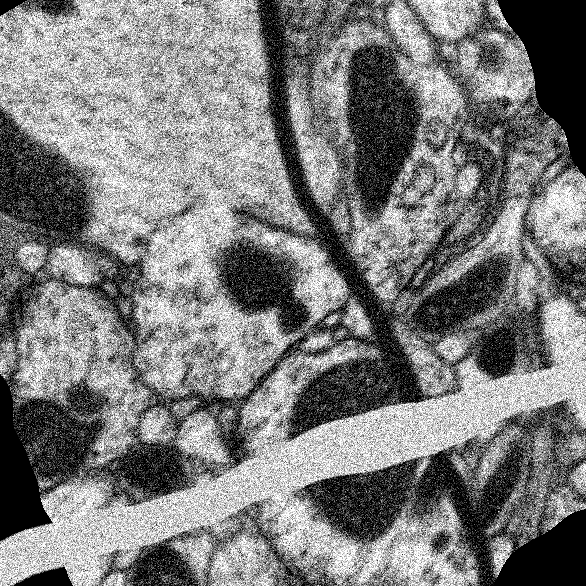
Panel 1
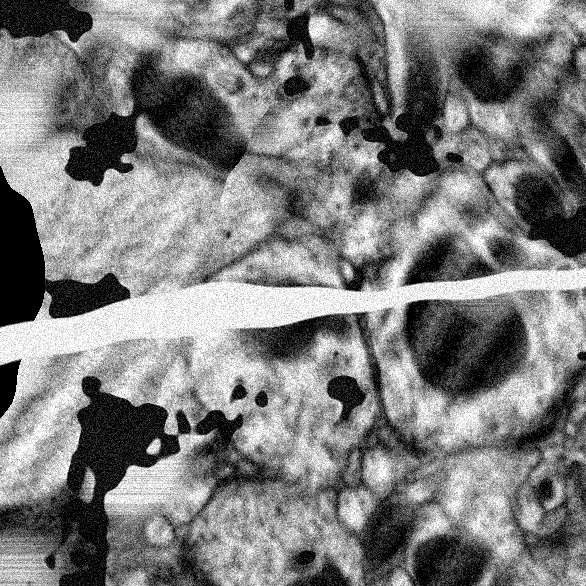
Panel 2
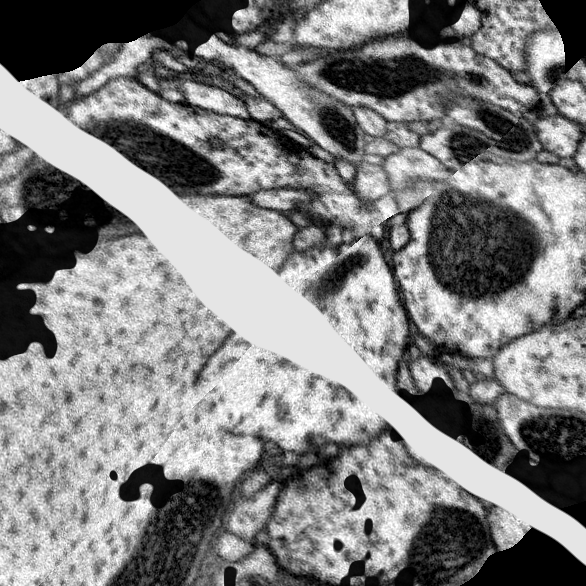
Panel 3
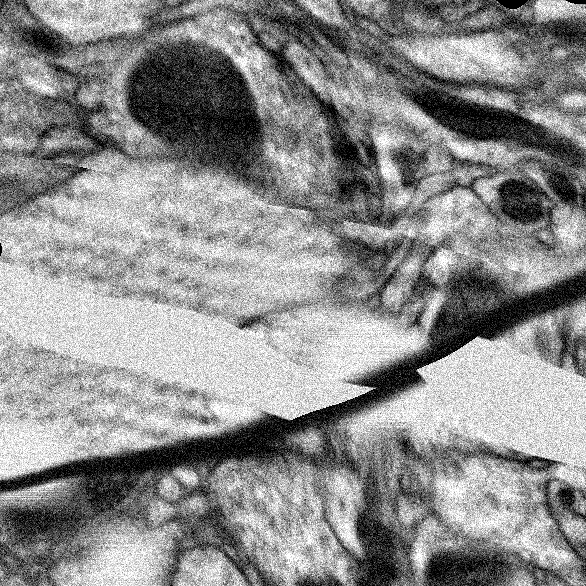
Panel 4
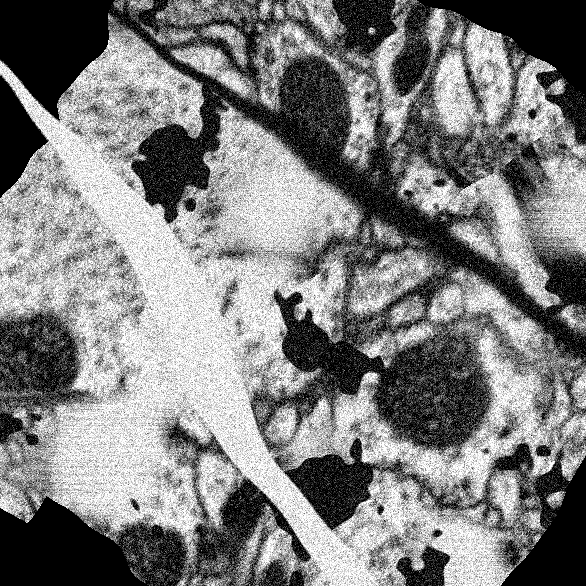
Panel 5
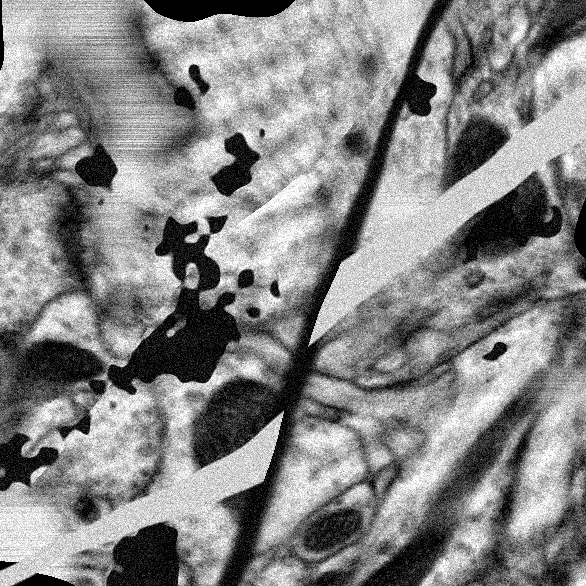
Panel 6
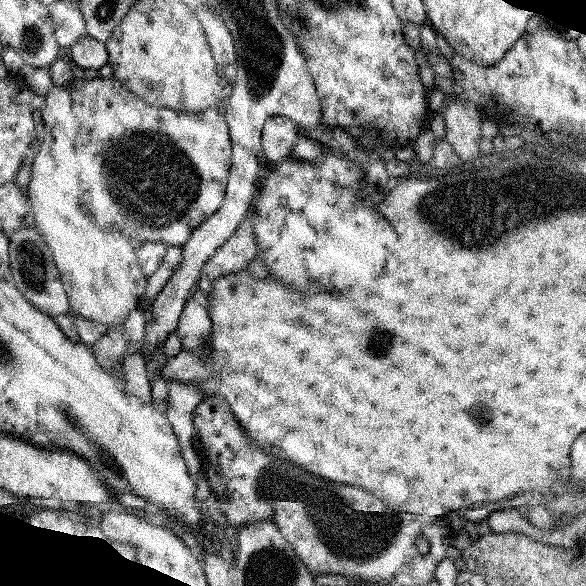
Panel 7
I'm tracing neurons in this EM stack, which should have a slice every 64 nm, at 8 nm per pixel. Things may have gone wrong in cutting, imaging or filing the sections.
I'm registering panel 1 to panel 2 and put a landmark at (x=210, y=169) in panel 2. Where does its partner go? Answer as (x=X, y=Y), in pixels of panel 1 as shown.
(x=350, y=169)

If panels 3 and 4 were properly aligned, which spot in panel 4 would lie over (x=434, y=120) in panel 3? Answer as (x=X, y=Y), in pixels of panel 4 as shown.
(x=499, y=165)

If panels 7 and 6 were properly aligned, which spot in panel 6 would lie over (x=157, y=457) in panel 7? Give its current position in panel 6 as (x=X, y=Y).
(x=514, y=343)

